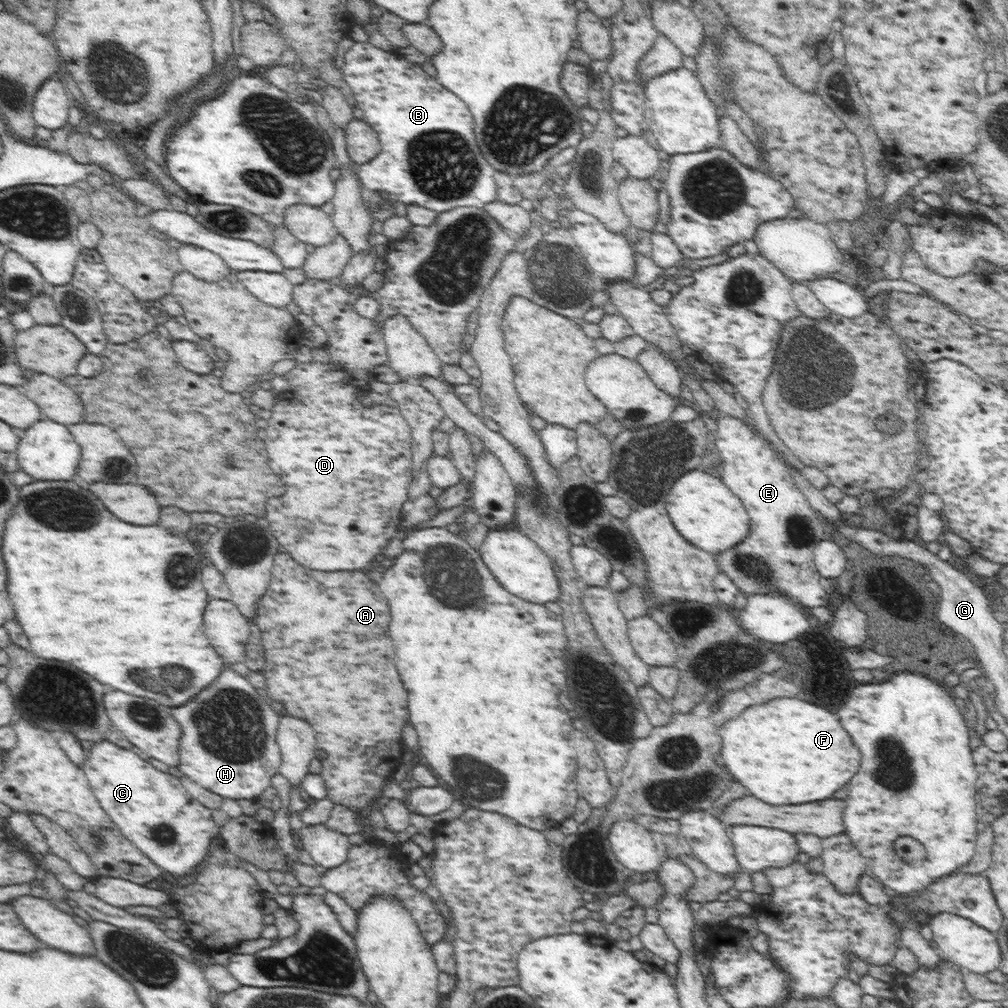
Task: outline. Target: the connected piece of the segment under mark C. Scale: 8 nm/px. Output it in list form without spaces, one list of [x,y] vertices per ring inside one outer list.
[[[102,740],[86,752],[81,766],[91,790],[121,833],[156,866],[172,876],[186,876],[206,857],[218,826],[210,809],[188,794],[172,774],[156,770],[138,754]]]

